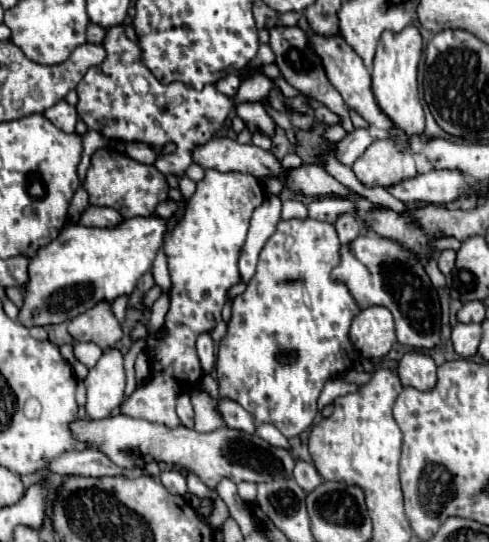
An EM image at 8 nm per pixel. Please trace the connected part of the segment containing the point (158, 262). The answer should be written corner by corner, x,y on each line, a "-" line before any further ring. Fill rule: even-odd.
159,251
157,257
155,257
155,263
153,263
153,281
155,285
159,285
163,289
163,293
167,293
171,289
171,279
169,279
169,271
167,271
167,259
165,259
165,253

